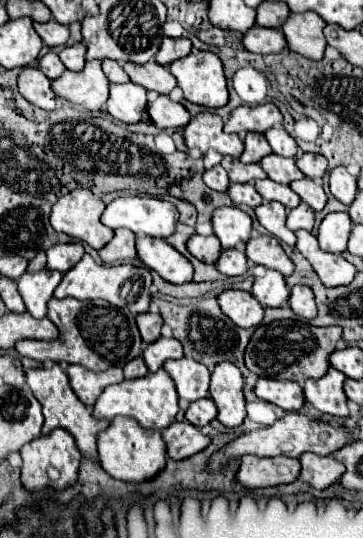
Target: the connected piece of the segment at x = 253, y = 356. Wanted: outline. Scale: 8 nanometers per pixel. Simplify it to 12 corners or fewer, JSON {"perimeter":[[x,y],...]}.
{"perimeter":[[258,325],[246,367],[304,383],[330,369],[342,327]]}

